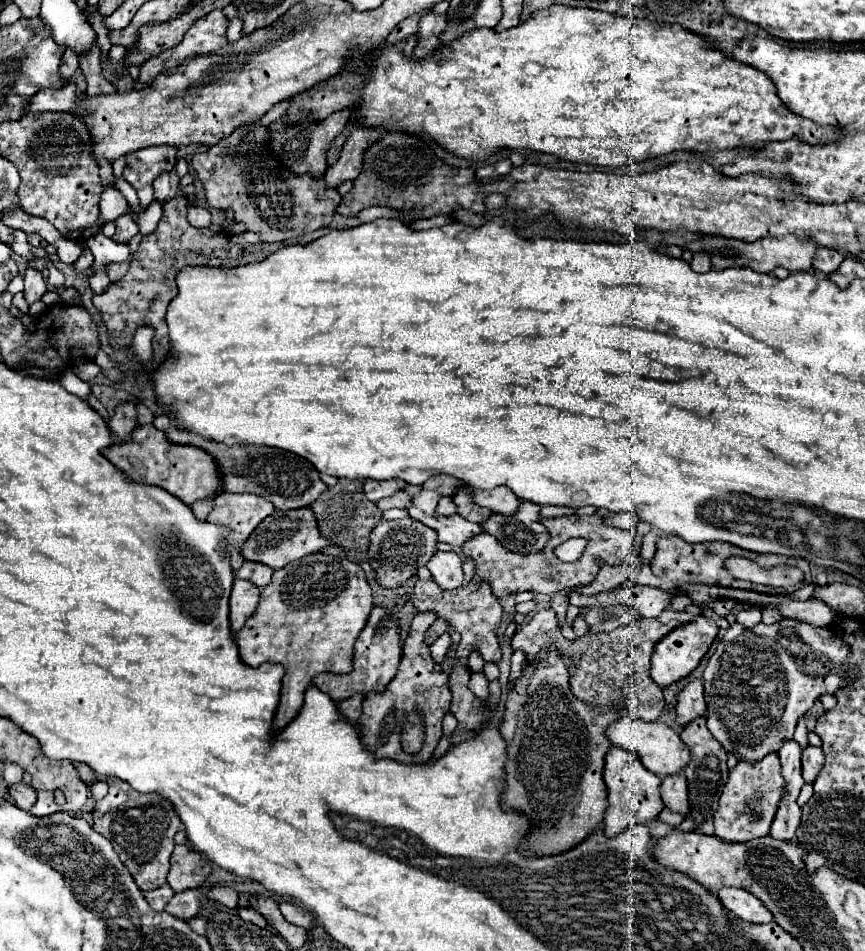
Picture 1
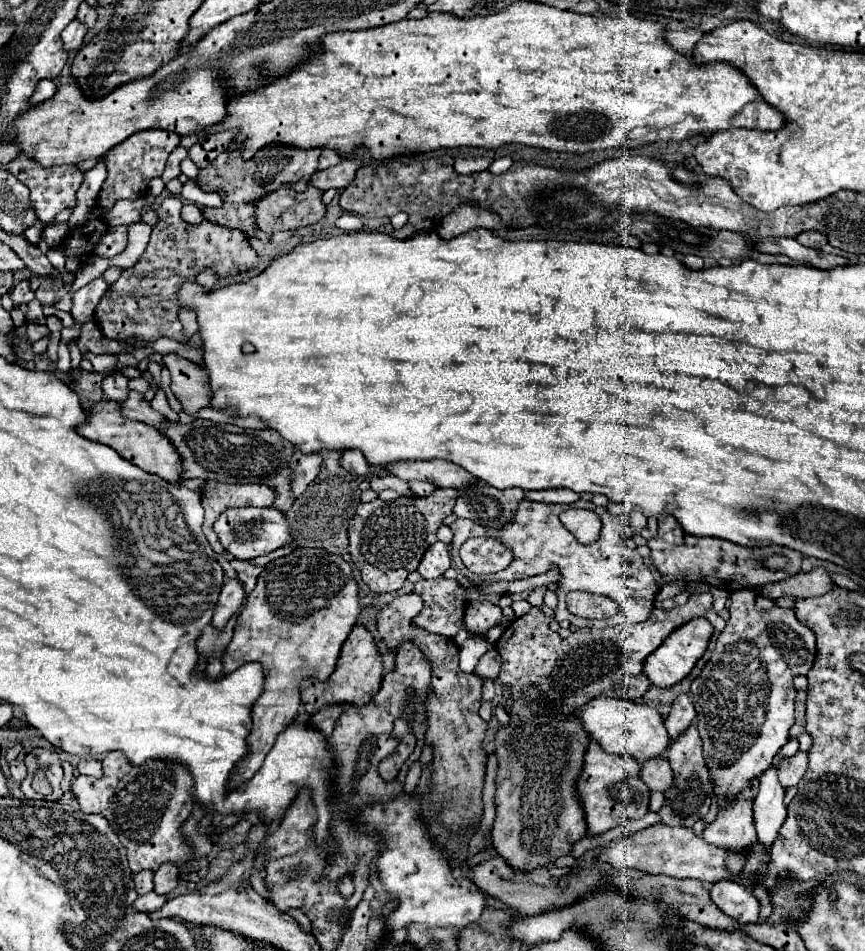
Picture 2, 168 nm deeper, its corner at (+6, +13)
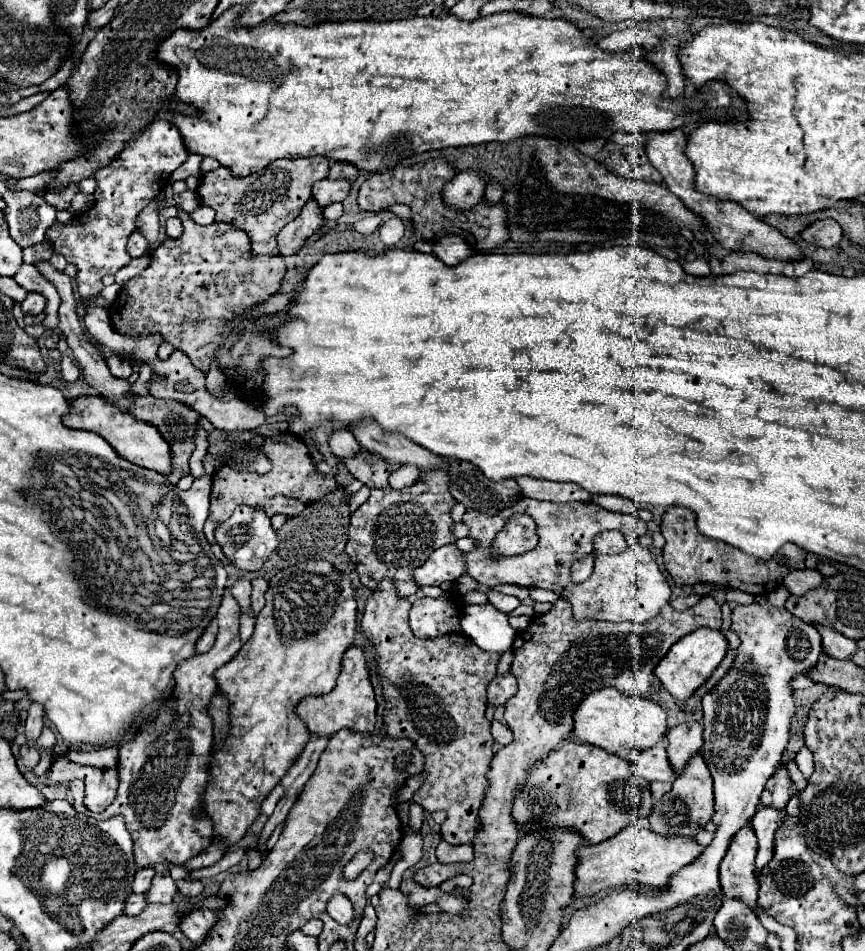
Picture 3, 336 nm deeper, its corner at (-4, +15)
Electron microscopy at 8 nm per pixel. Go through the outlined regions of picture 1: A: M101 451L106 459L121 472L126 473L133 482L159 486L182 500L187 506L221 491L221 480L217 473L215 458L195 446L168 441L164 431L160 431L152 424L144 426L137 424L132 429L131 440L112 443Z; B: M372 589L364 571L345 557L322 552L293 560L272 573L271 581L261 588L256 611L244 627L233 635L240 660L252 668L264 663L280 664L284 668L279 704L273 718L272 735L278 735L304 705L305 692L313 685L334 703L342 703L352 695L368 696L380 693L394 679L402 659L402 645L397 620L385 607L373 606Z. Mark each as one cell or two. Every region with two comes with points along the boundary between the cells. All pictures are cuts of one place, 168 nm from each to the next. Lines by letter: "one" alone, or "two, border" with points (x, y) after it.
A: one
B: two, border (374, 606), (355, 639), (350, 670), (340, 674), (318, 673), (311, 680), (311, 684)

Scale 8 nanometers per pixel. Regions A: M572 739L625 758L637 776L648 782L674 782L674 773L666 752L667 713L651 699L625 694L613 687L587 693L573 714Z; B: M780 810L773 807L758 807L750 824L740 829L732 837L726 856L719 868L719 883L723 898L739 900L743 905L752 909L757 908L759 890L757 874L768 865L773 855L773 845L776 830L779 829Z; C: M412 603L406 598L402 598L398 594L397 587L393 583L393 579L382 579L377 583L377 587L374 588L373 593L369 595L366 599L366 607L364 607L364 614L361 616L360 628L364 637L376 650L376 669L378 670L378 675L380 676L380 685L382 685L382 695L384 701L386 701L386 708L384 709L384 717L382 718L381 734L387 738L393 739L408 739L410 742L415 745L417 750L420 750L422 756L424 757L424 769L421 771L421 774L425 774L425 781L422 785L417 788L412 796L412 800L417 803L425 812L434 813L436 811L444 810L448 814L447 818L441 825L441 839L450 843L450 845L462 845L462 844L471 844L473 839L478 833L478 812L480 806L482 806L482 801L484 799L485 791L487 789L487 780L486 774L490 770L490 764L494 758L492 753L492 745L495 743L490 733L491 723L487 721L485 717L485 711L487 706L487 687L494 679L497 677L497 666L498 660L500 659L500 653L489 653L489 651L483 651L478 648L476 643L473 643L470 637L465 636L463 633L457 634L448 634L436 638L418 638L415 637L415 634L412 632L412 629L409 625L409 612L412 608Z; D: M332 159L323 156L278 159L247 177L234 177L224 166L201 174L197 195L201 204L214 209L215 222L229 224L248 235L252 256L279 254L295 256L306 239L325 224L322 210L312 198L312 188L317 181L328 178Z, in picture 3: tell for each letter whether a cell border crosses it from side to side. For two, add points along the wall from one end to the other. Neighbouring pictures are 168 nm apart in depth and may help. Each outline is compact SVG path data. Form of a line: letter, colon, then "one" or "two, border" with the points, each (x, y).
A: two, border (664, 739), (648, 748), (633, 749), (625, 758)
B: two, border (750, 824), (756, 838), (754, 870), (757, 873)
C: one
D: two, border (311, 197), (303, 205), (299, 213), (277, 233), (275, 238), (276, 250), (278, 252)

